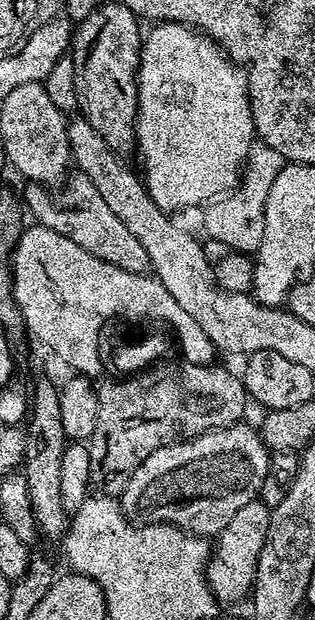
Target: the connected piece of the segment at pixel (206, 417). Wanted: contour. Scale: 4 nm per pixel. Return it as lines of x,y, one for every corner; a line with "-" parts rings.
164,362
159,366
149,367
147,370
141,371
139,374
129,375
127,378
108,378
103,381
104,384
99,385
97,391
98,400
98,420
97,428
94,430
90,443
87,445
90,456
90,470
92,471
91,483
104,494
119,494
124,491
126,482
130,482
130,478
134,474
134,470
138,470
138,466
142,466
142,462
146,458
150,458
150,454
154,454
154,450
158,450
167,444
175,444
182,440
192,440
196,436
201,436
204,432
211,432
214,428
228,428
232,424
239,424
245,419
244,407
250,404
250,397
244,390
244,381
239,375
236,376
228,368
216,368
217,366
209,366
206,364
190,364
187,362

